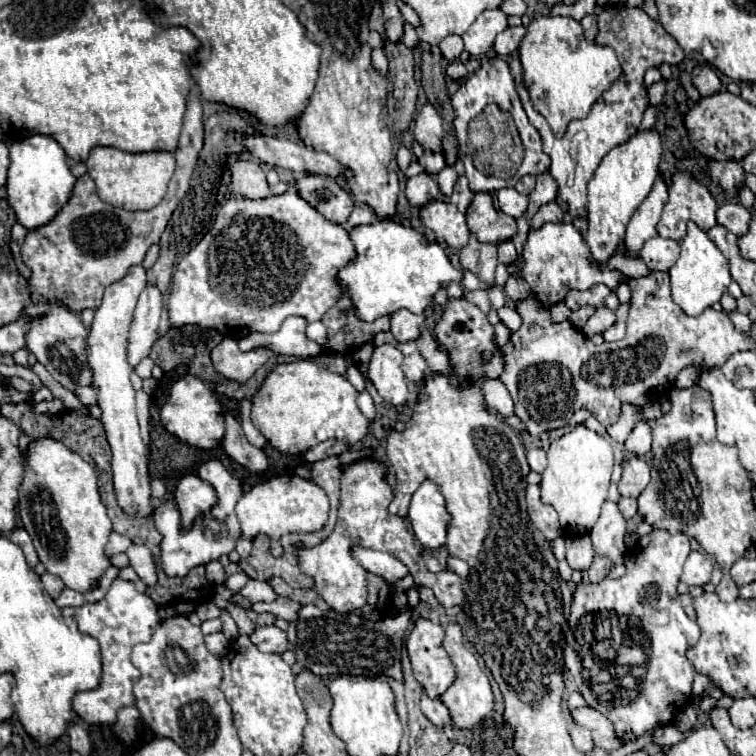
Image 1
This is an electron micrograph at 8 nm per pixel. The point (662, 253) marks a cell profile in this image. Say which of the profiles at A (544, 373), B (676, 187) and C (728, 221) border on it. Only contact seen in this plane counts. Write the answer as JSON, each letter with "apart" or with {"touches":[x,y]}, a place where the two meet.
{"A":{"touches":[660,271]},"B":{"touches":[668,238]},"C":"apart"}

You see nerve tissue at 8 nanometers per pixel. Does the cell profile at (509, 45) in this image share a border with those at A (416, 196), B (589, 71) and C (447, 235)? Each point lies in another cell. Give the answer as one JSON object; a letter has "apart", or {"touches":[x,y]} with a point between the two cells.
{"A":"apart","B":{"touches":[520,40]},"C":"apart"}

